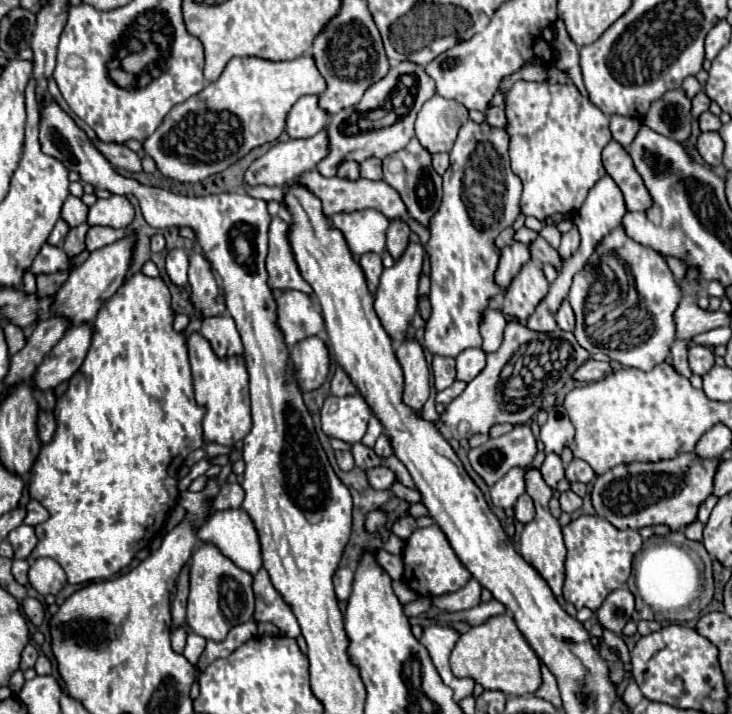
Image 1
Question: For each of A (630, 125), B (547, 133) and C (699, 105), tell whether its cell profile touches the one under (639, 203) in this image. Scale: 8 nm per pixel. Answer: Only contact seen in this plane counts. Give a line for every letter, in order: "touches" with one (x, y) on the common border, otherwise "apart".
A: touches (619, 143)
B: touches (602, 158)
C: apart

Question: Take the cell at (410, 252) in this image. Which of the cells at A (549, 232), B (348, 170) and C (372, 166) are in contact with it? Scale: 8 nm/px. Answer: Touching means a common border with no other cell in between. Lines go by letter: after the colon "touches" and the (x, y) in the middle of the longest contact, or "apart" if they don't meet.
A: apart
B: apart
C: apart

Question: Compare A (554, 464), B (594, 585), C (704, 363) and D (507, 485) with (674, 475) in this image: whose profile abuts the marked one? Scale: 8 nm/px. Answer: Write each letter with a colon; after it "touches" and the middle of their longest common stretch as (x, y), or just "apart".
A: apart
B: touches (615, 525)
C: apart
D: apart

